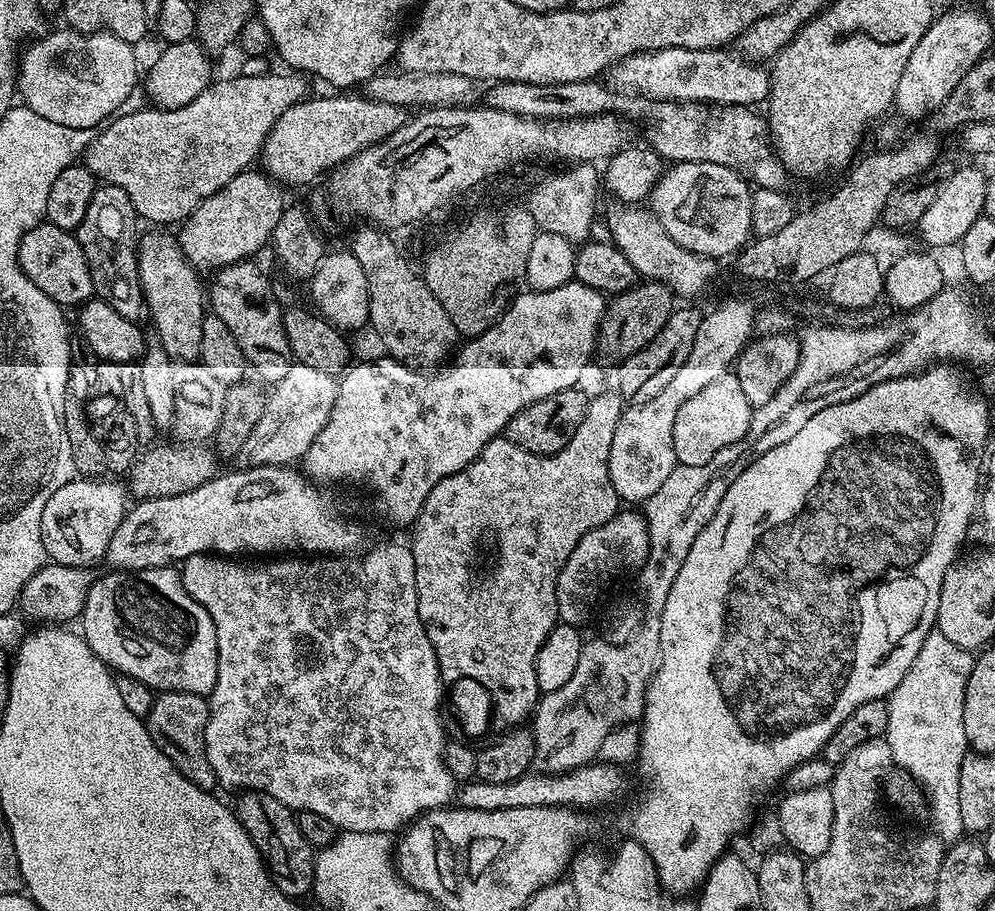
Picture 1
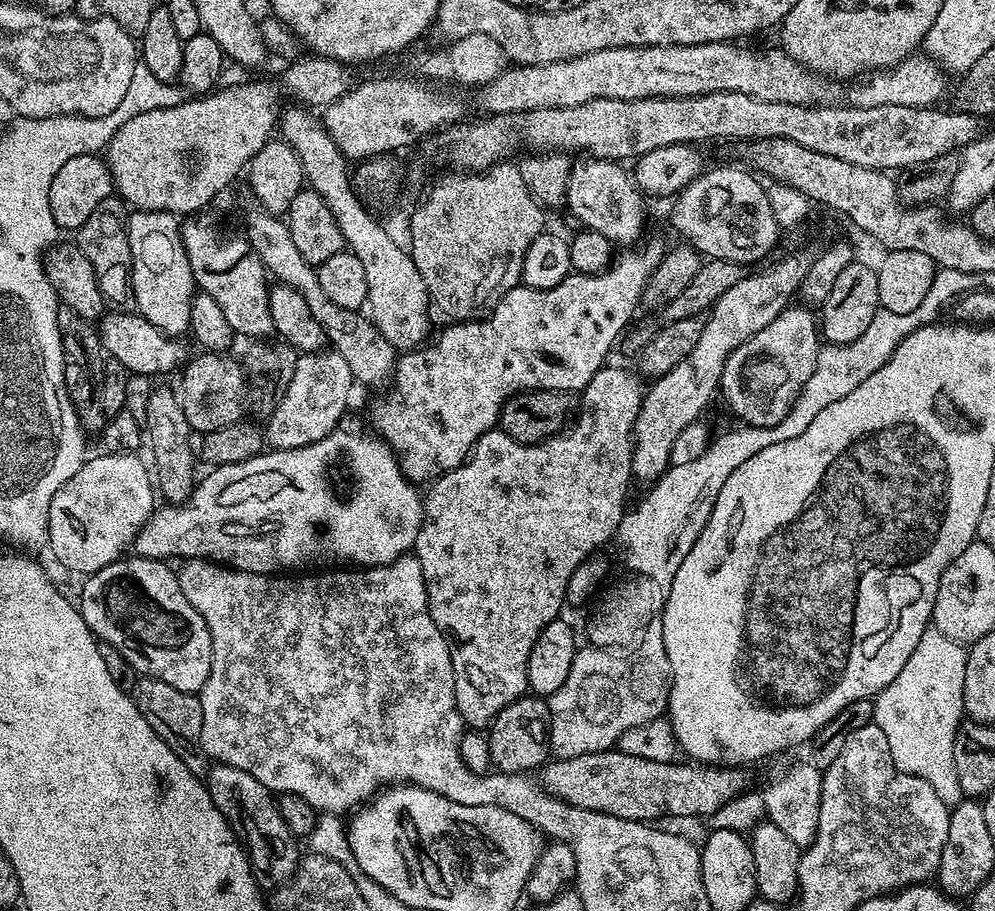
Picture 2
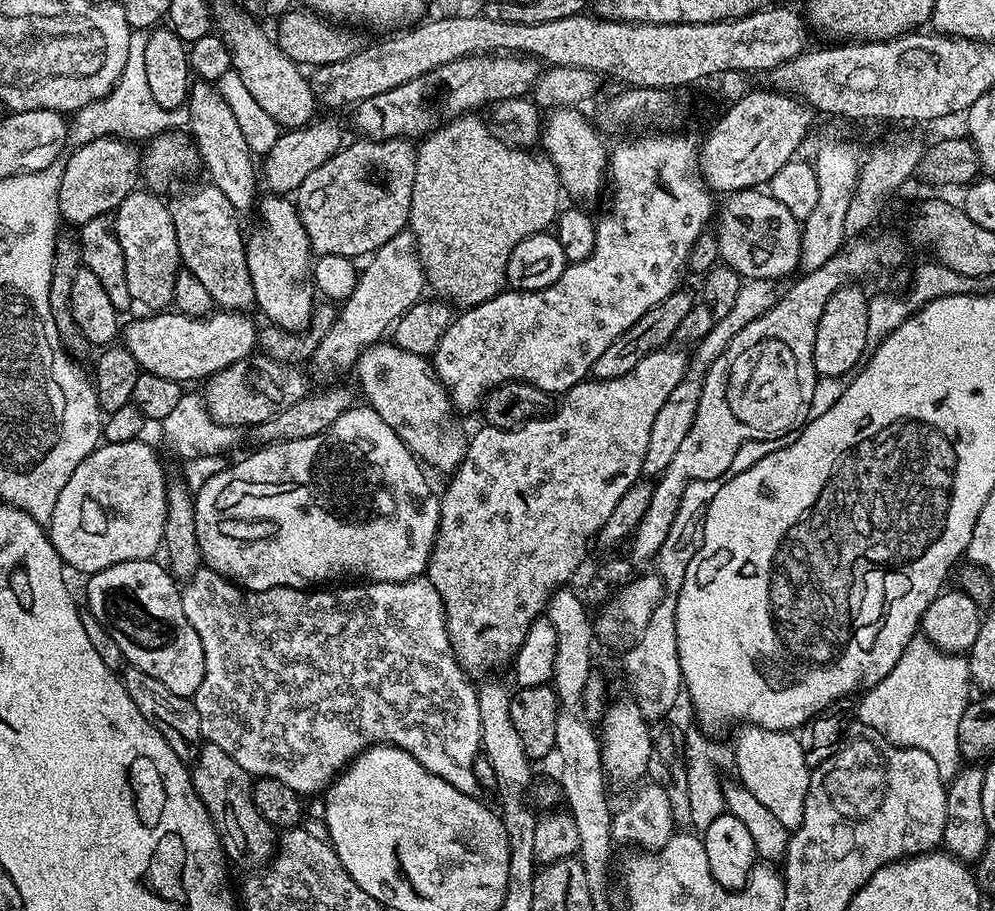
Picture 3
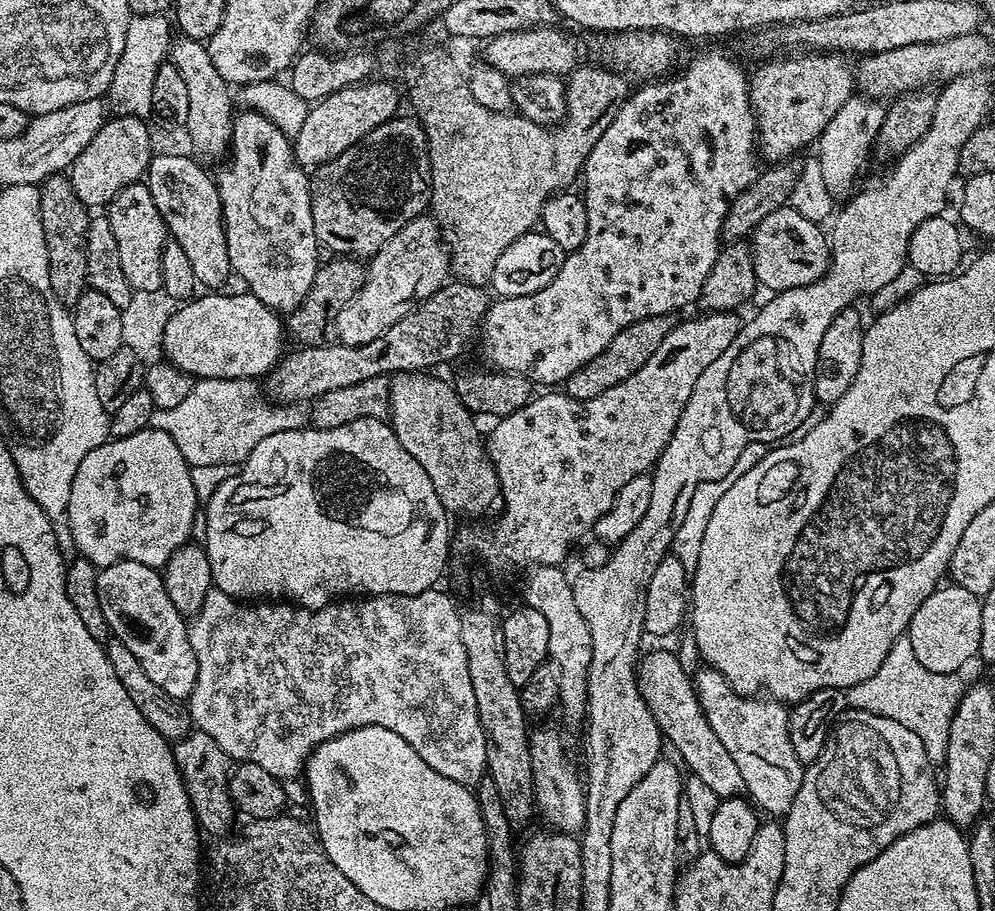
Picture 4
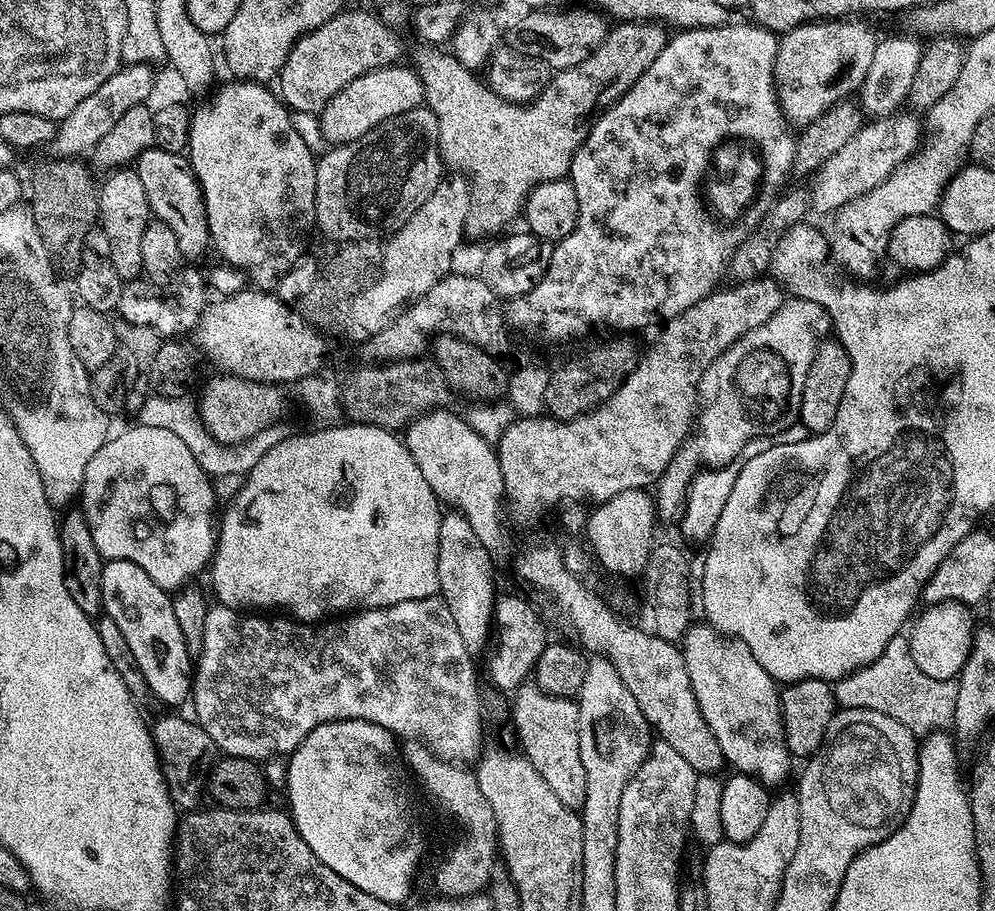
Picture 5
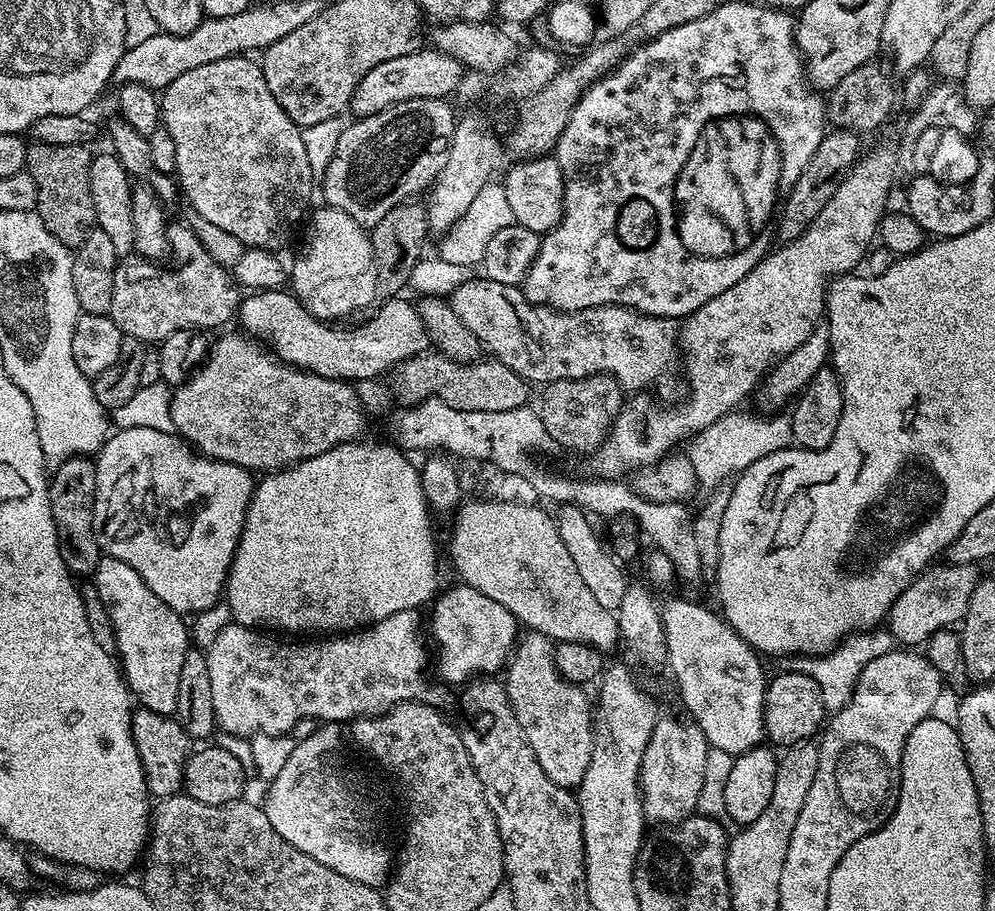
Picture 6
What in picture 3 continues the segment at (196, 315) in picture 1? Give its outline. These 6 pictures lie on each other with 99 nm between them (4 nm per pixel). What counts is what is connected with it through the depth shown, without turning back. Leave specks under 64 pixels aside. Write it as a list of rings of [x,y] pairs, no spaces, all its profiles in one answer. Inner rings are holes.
[[[152,190],[132,192],[122,198],[114,213],[116,237],[126,258],[126,286],[130,286],[133,301],[145,304],[148,310],[164,310],[172,304],[174,280],[182,270],[174,218],[170,218],[168,204],[156,196]]]

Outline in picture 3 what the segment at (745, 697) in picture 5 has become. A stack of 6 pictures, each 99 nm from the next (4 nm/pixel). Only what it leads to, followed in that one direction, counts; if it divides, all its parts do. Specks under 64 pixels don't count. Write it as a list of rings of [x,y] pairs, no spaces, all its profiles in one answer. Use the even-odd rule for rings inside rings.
[[[744,726],[734,743],[734,763],[739,783],[743,784],[782,826],[794,830],[802,822],[802,810],[806,806],[806,790],[812,773],[804,761],[799,735],[795,731],[770,730]]]

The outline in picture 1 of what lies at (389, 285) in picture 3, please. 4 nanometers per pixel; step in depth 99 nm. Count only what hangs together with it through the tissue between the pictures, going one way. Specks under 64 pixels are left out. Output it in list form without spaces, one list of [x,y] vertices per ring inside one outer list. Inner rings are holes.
[[[293,362],[267,397],[266,410],[262,418],[258,418],[258,426],[254,426],[250,438],[242,445],[239,463],[249,468],[295,465],[303,459],[318,436],[318,430],[322,430],[330,418],[330,410],[334,410],[338,398],[337,377],[318,366]]]

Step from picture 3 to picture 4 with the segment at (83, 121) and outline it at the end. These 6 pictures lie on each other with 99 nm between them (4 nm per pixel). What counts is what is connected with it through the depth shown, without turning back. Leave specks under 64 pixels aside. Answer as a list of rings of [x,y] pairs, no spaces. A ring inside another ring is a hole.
[[[161,13],[136,14],[129,19],[126,26],[126,46],[122,50],[122,58],[118,58],[118,66],[114,66],[114,78],[106,93],[107,103],[113,113],[141,118],[153,115],[151,94],[154,89],[154,78],[170,52],[168,24],[170,28],[169,17]]]

